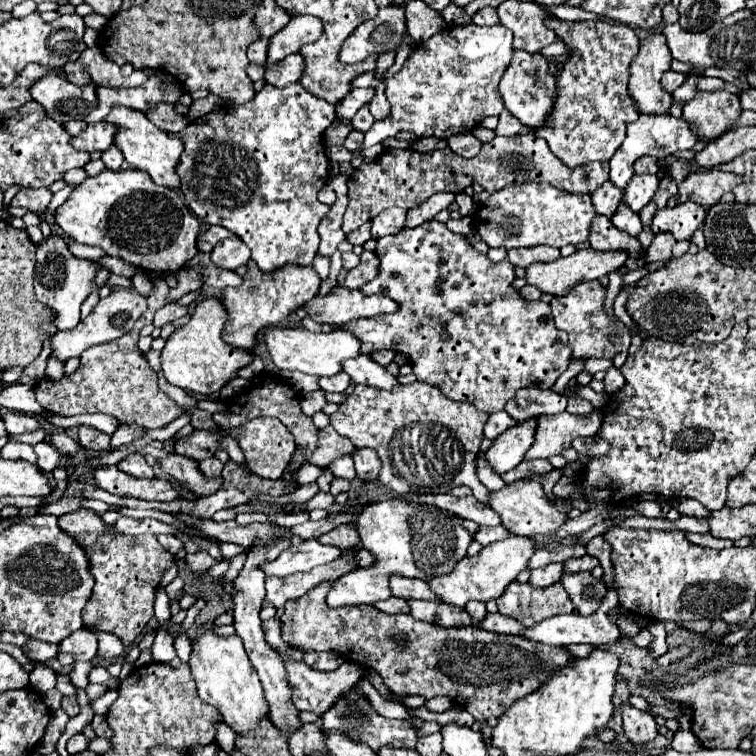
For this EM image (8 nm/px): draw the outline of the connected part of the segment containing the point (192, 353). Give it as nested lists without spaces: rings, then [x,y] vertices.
[[[205,299],[195,307],[191,319],[173,331],[161,351],[161,367],[171,385],[199,395],[215,395],[221,391],[221,387],[225,387],[225,383],[229,383],[229,379],[237,377],[239,369],[253,361],[249,351],[231,347],[221,339],[225,321],[227,311],[223,303],[219,299]]]

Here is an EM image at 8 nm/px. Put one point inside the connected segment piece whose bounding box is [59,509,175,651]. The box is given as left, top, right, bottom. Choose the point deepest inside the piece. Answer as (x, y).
(127, 570)

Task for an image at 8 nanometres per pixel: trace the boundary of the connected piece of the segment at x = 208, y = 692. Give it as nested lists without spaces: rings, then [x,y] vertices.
[[[201,629],[193,637],[193,651],[191,651],[189,667],[197,683],[199,697],[205,703],[219,709],[223,715],[223,721],[235,733],[257,729],[261,717],[267,715],[267,701],[263,697],[263,687],[259,683],[257,671],[253,671],[253,665],[249,657],[245,655],[239,635],[219,637],[213,633],[213,629]]]

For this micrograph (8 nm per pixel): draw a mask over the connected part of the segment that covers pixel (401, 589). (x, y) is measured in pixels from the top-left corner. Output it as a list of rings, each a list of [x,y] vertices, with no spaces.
[[[389,575],[389,589],[395,597],[401,597],[401,599],[439,601],[437,595],[433,595],[433,591],[423,579],[407,579],[401,575]]]

